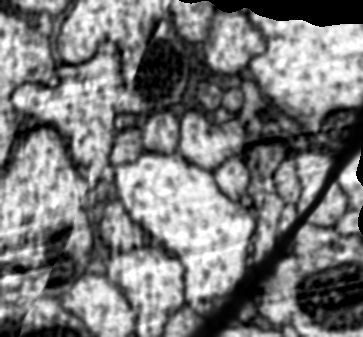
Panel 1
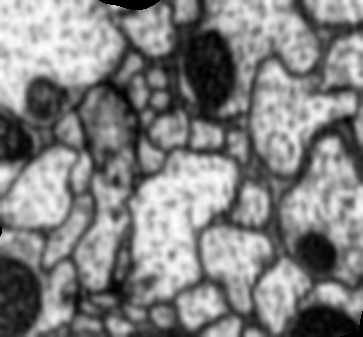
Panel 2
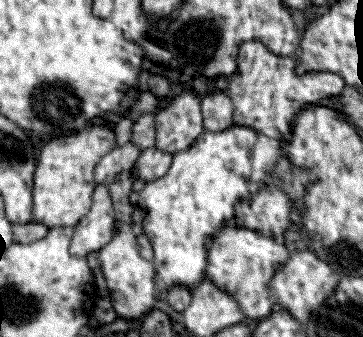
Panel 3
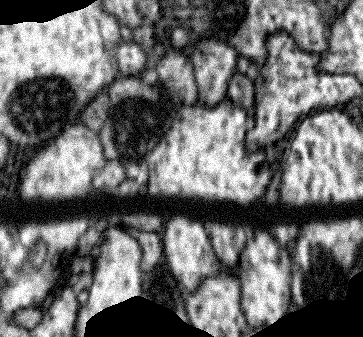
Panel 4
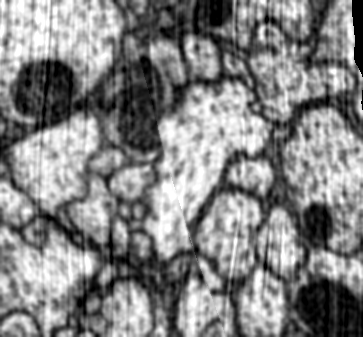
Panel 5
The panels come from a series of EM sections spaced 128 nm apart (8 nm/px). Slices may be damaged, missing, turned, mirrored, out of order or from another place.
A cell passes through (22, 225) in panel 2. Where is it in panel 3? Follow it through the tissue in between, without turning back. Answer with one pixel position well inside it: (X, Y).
(64, 189)

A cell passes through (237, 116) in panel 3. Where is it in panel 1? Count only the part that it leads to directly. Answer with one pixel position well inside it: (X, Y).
(128, 143)

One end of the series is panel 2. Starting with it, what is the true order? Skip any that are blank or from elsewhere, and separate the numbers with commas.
2, 1, 3, 5, 4

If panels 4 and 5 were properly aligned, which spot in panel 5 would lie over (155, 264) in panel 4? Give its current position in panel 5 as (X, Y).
(164, 329)

